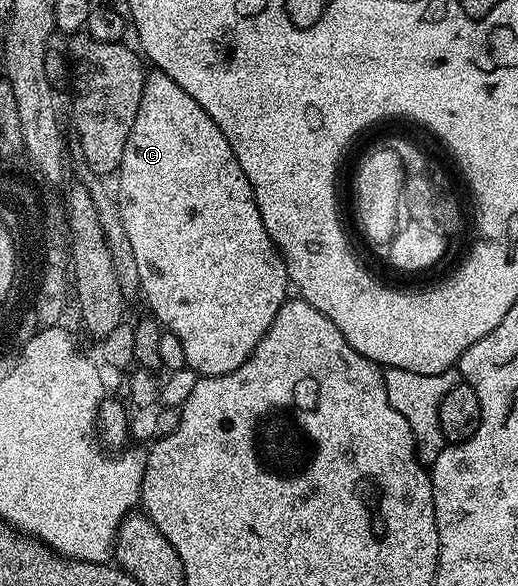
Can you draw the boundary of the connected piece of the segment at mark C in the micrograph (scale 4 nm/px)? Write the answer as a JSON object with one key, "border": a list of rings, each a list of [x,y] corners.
{"border":[[[160,72],[150,73],[145,79],[143,96],[139,100],[139,112],[135,116],[131,136],[127,136],[127,148],[123,148],[123,160],[117,180],[115,193],[119,216],[123,222],[123,229],[127,232],[131,252],[135,256],[135,268],[139,268],[141,294],[153,309],[150,310],[152,317],[156,318],[164,329],[179,336],[179,344],[183,344],[186,367],[196,370],[198,375],[235,372],[235,368],[239,368],[249,359],[259,340],[271,328],[279,308],[287,300],[288,294],[285,293],[290,293],[291,283],[285,261],[282,260],[281,253],[277,251],[276,244],[263,224],[263,216],[259,216],[253,189],[247,176],[243,176],[243,168],[239,168],[239,160],[235,160],[235,152],[231,152],[231,144],[227,144],[227,136],[219,132],[215,120],[211,120],[211,116],[207,116],[201,105],[191,100],[191,96],[187,96],[187,92],[183,92],[183,88],[175,84],[175,80]]]}

